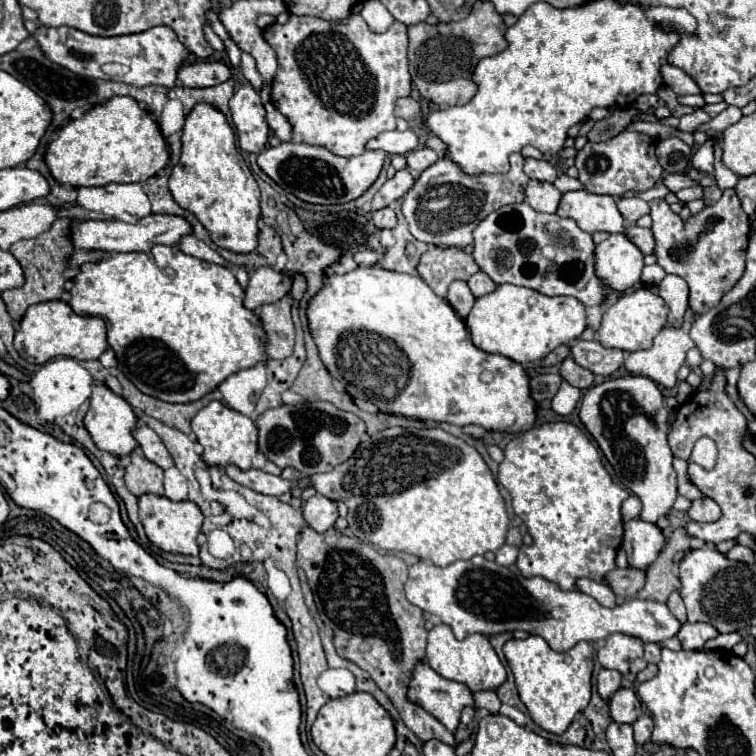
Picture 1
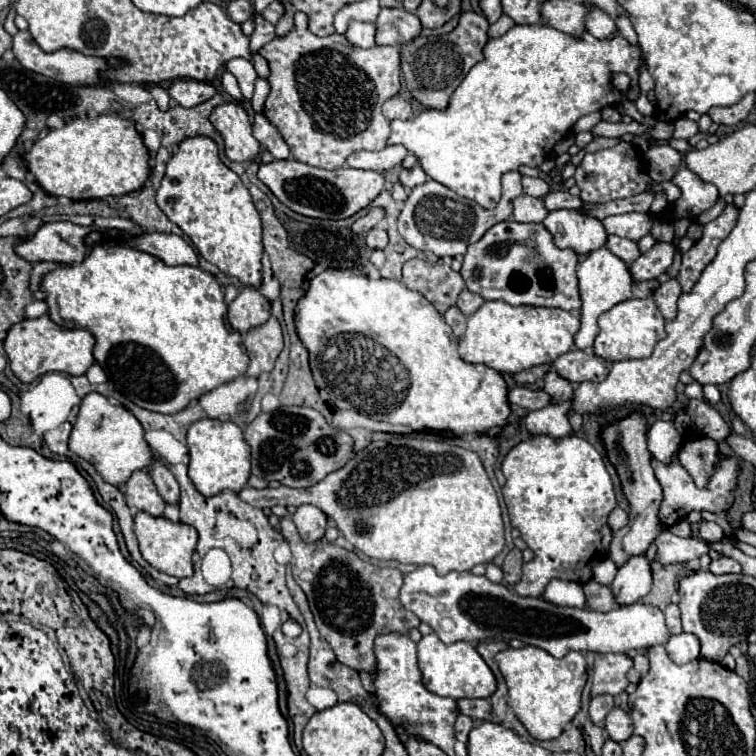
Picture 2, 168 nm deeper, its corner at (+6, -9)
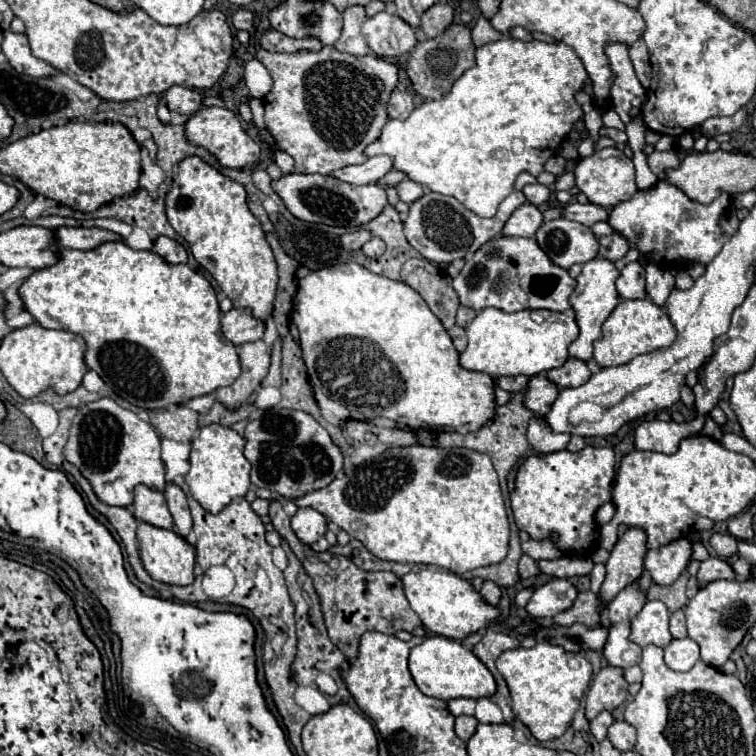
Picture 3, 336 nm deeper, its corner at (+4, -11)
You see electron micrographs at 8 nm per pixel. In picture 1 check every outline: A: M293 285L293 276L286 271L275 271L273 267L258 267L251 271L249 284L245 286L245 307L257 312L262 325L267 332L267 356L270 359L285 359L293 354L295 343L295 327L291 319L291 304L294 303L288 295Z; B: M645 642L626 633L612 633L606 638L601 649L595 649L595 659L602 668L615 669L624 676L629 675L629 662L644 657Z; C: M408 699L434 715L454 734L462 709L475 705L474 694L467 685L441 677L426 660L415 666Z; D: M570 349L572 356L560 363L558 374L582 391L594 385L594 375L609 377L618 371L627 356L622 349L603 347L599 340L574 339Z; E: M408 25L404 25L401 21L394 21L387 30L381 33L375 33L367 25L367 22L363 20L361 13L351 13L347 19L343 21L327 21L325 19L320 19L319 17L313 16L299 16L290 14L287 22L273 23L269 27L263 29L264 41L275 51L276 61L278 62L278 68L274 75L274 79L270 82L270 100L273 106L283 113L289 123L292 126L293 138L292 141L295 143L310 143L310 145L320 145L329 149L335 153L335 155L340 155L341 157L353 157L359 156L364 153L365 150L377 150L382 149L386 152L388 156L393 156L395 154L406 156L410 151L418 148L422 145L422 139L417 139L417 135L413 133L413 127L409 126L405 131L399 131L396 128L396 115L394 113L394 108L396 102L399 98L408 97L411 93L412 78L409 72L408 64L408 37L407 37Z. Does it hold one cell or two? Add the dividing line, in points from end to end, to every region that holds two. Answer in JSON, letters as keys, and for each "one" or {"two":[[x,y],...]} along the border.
{"A":{"two":[[287,294],[273,302],[262,304],[257,311]]},"B":"one","C":"one","D":{"two":[[572,356],[579,364],[588,368],[594,374]]},"E":{"two":[[395,129],[383,130],[371,138],[365,145],[366,149]]}}

